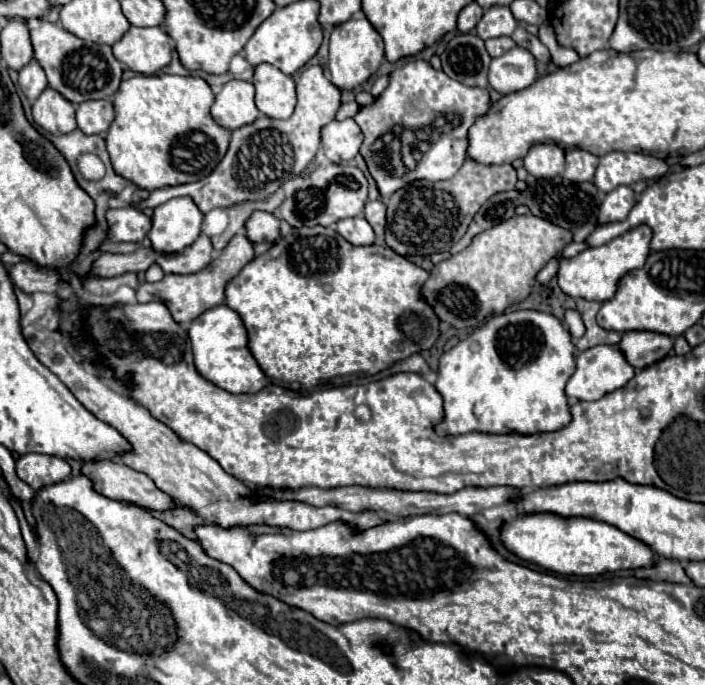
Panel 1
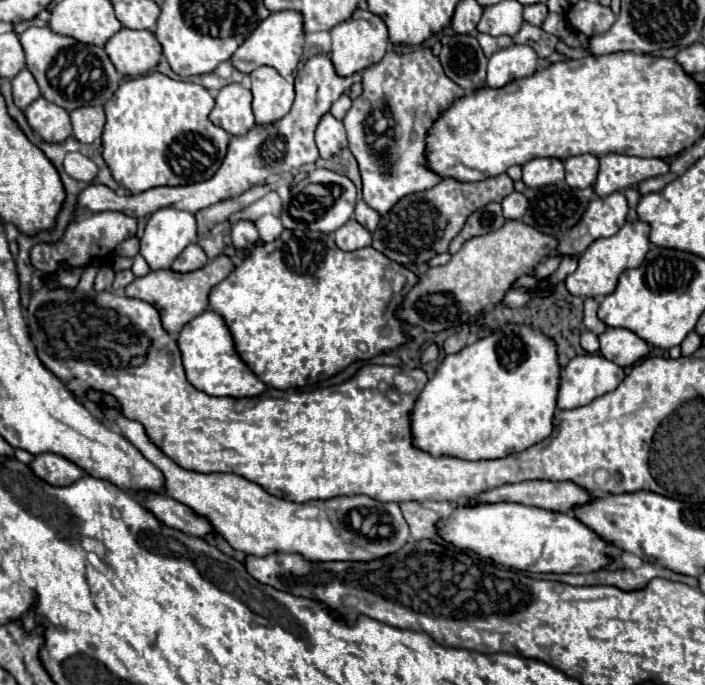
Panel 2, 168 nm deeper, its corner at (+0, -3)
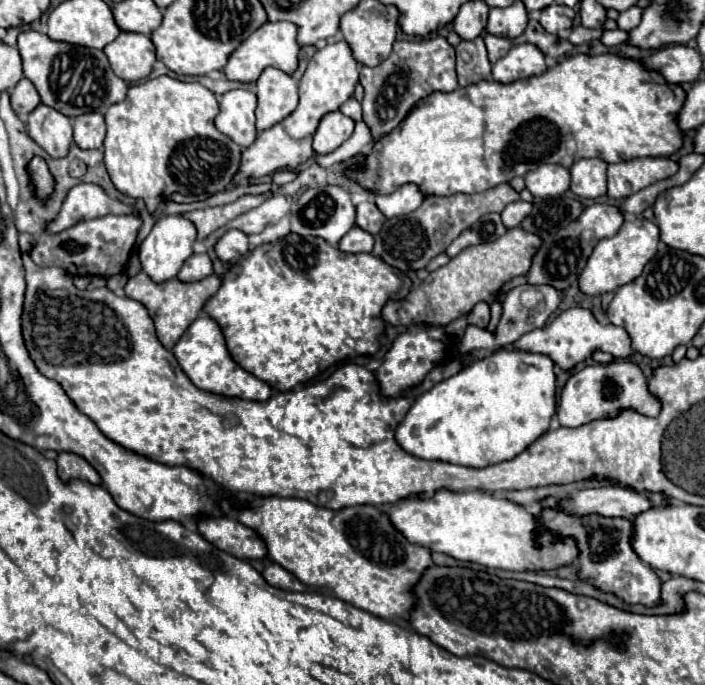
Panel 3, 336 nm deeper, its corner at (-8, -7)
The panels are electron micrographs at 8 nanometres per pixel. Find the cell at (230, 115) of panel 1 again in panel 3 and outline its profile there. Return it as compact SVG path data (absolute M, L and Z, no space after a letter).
M234 89L222 95L220 113L214 119L214 125L220 133L230 137L240 147L248 147L256 139L254 125L256 95L246 89Z

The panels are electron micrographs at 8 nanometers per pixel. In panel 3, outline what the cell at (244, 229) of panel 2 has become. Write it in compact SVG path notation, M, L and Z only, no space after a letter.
M230 229L216 241L214 251L222 263L240 261L244 255L248 255L248 237L242 231Z

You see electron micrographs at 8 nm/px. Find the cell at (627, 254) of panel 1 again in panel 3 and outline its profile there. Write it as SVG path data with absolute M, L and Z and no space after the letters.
M634 217L626 219L620 227L620 231L614 237L600 239L598 245L594 247L582 275L580 275L580 291L586 295L602 295L608 291L616 291L624 283L630 283L636 279L644 265L656 255L656 245L658 245L658 227L644 219L644 217Z

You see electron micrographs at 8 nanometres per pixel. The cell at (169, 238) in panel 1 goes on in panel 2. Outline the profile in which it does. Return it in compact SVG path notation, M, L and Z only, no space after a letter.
M162 207L150 215L144 235L140 239L140 255L148 261L150 269L170 269L172 261L186 249L186 245L198 243L196 217L190 211L180 211L176 207Z

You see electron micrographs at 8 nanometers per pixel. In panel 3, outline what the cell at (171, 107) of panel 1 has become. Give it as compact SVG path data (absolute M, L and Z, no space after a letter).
M162 75L132 85L126 99L108 107L106 111L108 133L104 139L104 165L116 189L128 197L142 199L150 211L156 211L162 205L164 197L172 193L202 195L226 189L226 185L240 169L242 149L214 127L216 115L216 95L198 81L178 81Z

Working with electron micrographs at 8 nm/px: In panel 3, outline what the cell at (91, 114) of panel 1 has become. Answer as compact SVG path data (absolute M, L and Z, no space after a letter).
M84 113L74 117L74 143L80 149L100 149L106 137L106 123L100 113Z

